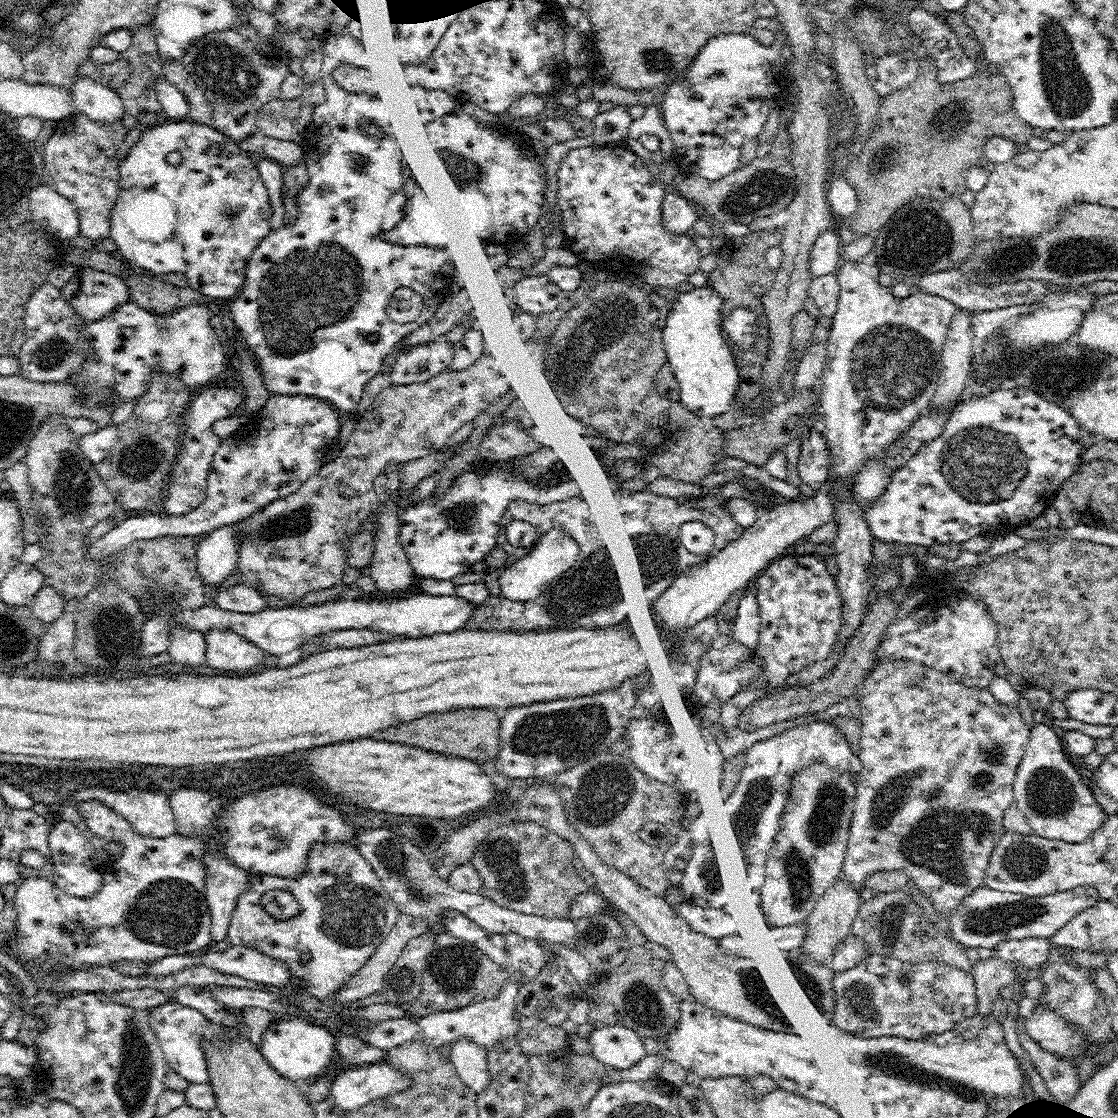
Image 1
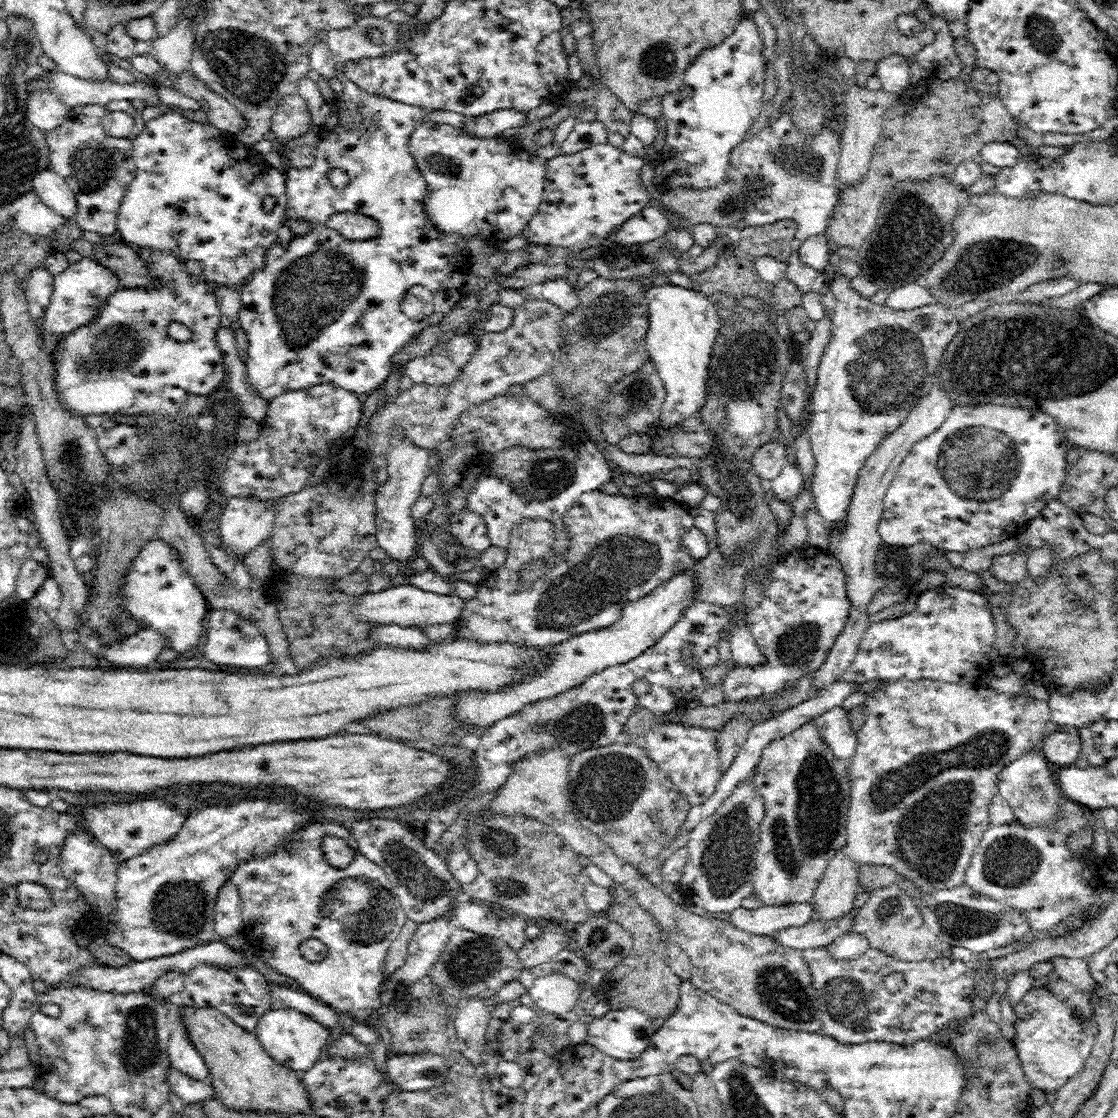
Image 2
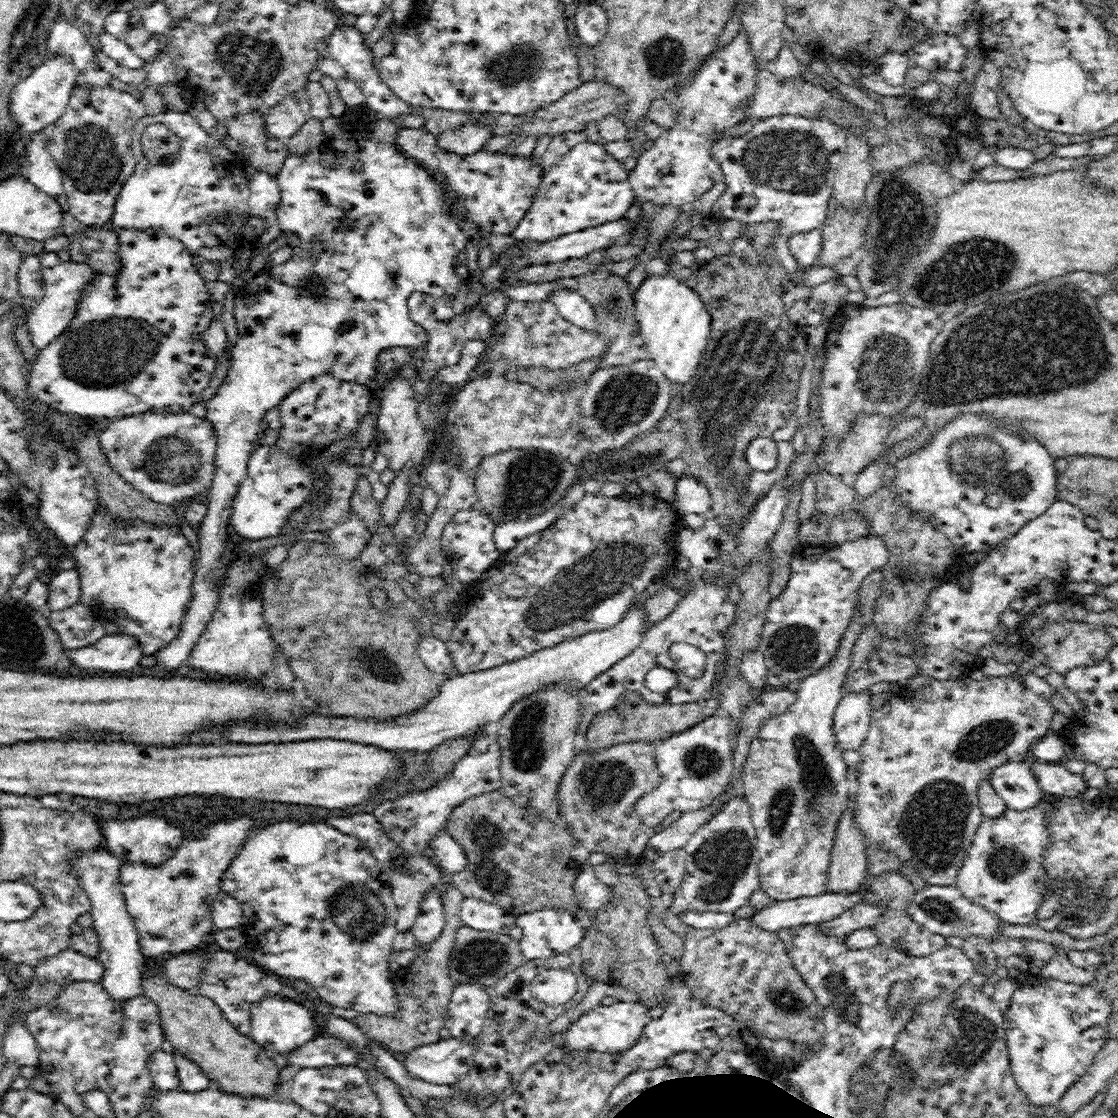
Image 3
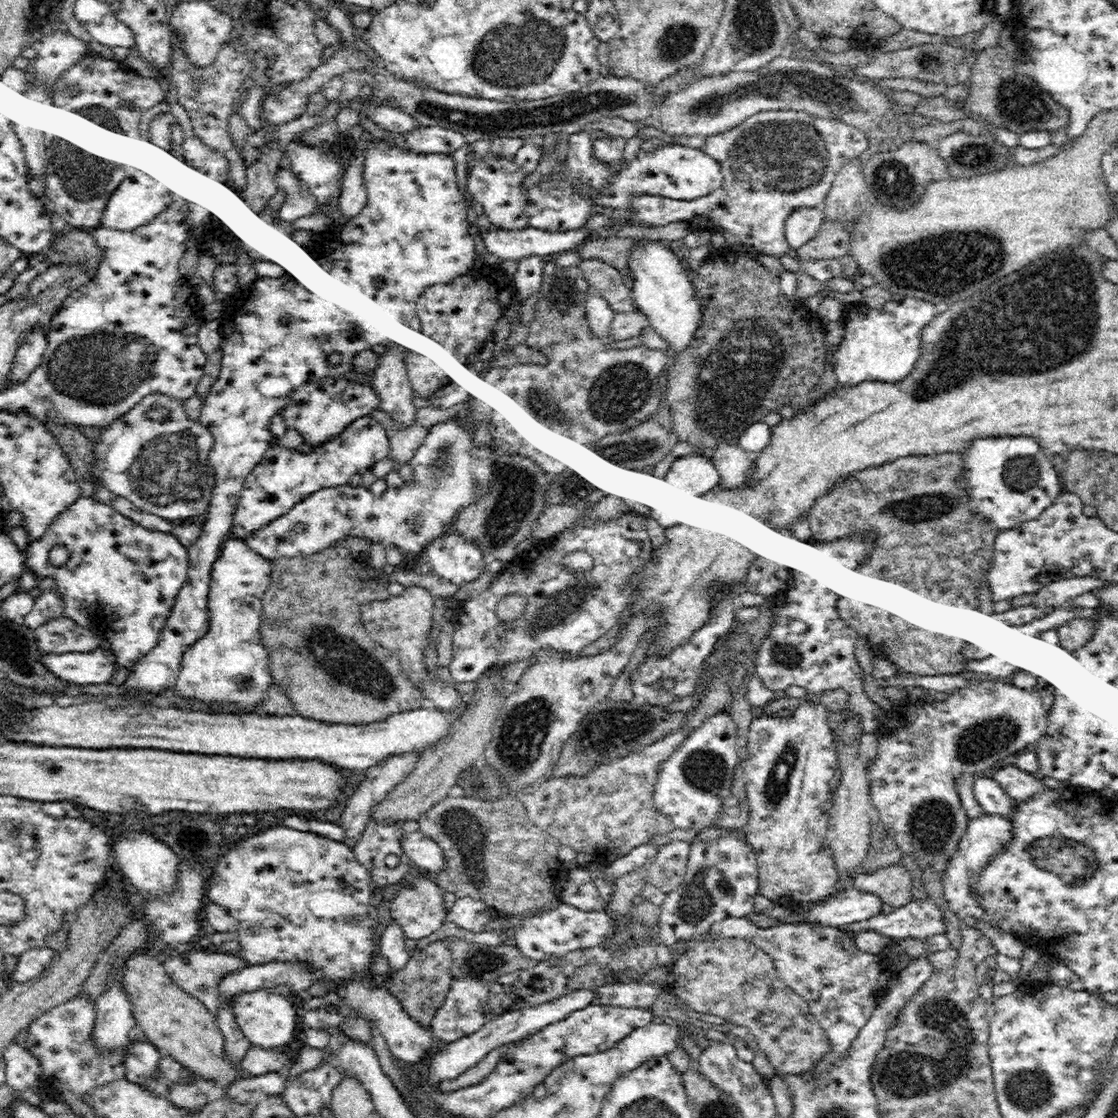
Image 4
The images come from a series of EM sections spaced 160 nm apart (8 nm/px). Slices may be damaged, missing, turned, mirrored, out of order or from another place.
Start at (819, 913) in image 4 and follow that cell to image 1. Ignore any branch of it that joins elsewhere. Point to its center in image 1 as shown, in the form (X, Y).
(715, 923)

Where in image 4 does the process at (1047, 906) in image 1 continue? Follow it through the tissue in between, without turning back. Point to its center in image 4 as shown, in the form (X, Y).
(923, 920)

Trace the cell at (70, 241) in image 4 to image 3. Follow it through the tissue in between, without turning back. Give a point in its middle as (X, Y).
(98, 247)

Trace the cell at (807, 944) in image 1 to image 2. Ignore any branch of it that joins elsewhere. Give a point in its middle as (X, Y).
(839, 887)

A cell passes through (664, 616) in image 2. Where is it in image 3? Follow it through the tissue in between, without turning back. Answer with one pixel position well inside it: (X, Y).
(466, 702)

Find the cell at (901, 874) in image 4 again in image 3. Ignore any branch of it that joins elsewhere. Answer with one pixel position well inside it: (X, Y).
(894, 891)

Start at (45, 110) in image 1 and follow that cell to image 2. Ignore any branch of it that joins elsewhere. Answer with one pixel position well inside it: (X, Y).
(73, 92)

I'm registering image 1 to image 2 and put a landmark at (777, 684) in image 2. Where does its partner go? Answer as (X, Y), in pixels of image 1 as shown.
(784, 681)

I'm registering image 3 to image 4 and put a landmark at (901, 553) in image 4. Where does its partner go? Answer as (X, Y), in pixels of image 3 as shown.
(895, 564)

